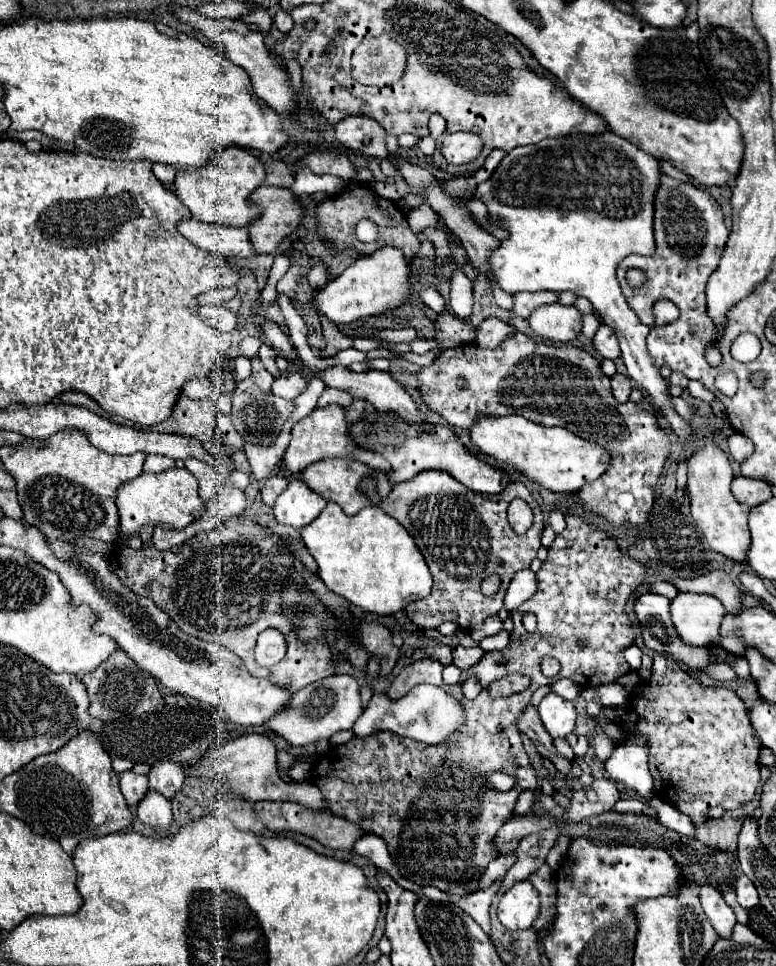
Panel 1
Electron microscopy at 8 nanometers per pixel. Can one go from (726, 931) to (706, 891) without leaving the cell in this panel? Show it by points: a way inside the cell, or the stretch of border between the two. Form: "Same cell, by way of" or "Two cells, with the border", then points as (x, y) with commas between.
Same cell, by way of (716, 915)

